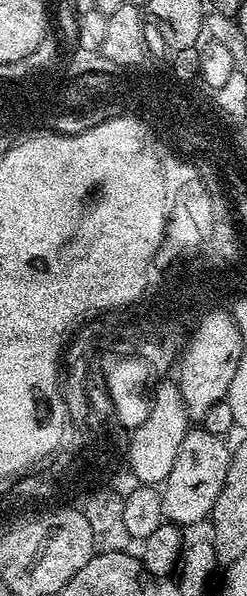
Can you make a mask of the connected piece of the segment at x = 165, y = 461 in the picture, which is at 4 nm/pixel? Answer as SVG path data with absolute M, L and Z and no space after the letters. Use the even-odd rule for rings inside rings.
M162 379L151 393L151 407L143 425L132 430L127 443L127 457L133 460L129 469L142 485L160 486L165 476L171 471L171 463L175 455L179 455L179 447L191 428L191 418L185 409L183 395L179 391L176 380ZM129 449L129 453L128 453Z

